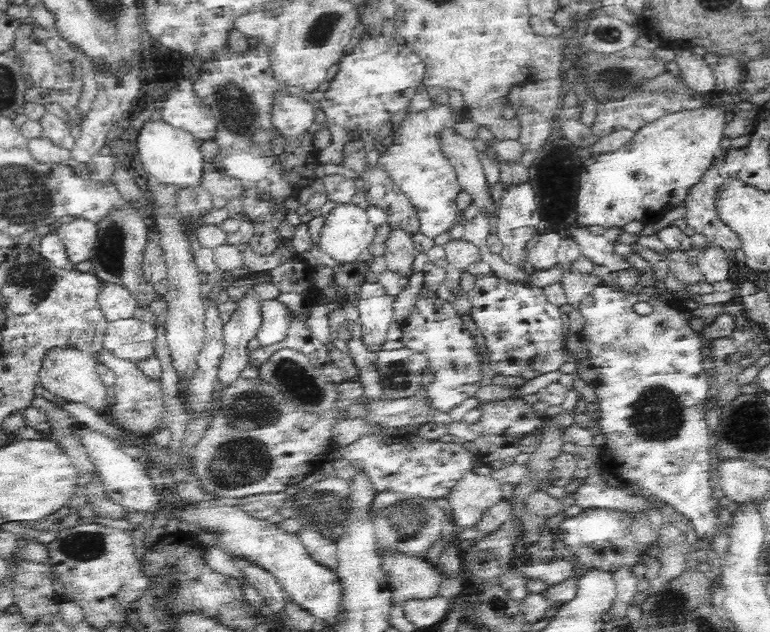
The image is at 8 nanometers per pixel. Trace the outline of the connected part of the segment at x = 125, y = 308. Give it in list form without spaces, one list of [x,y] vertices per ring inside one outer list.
[[[116,284],[104,285],[97,302],[108,323],[133,318],[139,307],[130,291]]]

